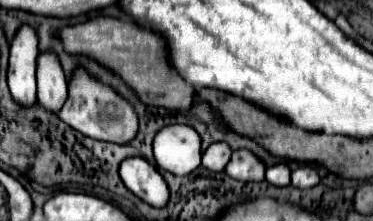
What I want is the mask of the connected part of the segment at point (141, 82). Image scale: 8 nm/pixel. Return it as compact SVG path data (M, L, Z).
M94 17L84 23L66 25L58 29L58 39L68 55L84 55L114 71L144 105L158 105L168 109L186 109L194 101L194 87L186 85L170 67L164 41L150 29L114 17Z

